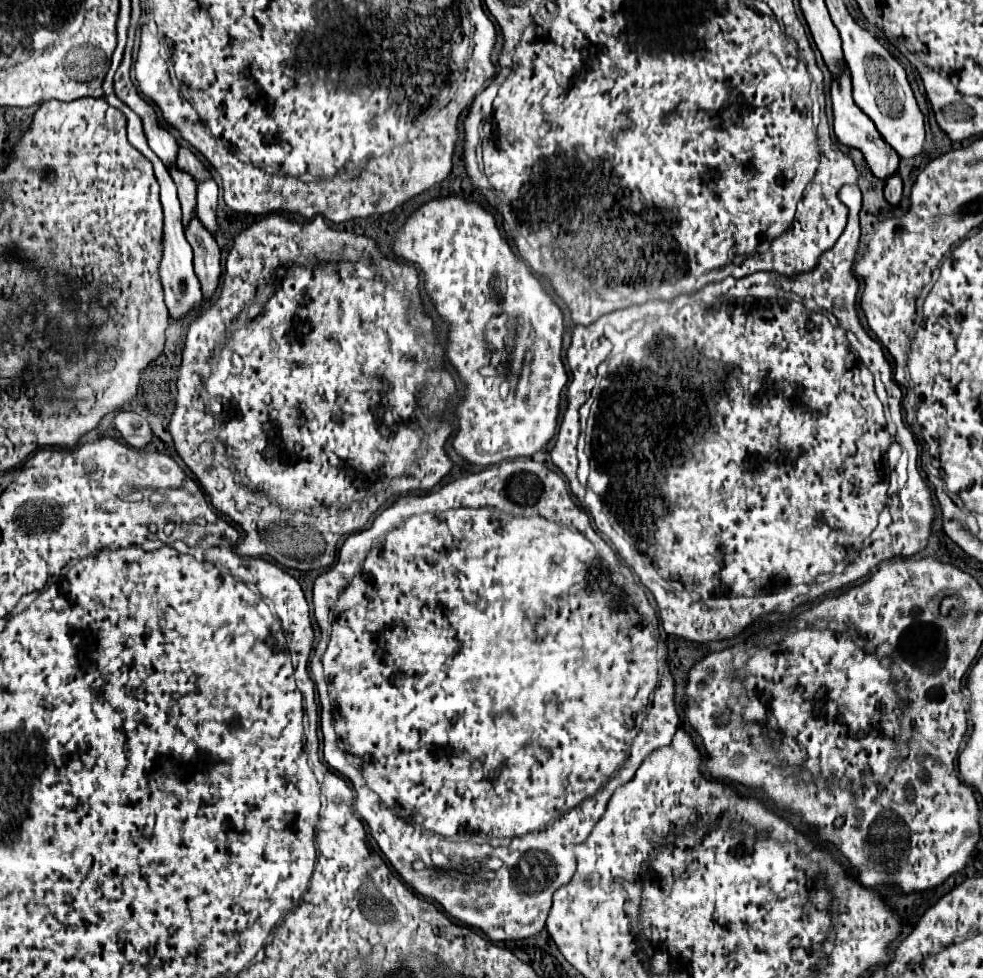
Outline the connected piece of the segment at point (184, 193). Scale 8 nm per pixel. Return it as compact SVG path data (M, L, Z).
M171 166L171 178L177 184L177 192L179 192L179 200L181 200L181 208L183 208L183 226L187 228L187 224L191 222L191 218L195 216L195 196L197 196L197 184L195 180L191 180L191 176L187 176L185 172L179 172L179 168Z

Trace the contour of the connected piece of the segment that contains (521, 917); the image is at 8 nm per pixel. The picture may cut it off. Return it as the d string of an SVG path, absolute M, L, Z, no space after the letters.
M519 458L467 474L421 496L399 496L395 504L375 518L371 528L351 534L343 542L337 564L319 574L313 586L314 617L321 636L311 660L311 676L315 684L327 682L335 712L335 730L333 712L321 712L325 762L353 782L357 792L355 813L366 822L379 850L401 878L421 898L439 902L451 918L483 930L493 942L529 938L545 928L553 892L567 884L575 872L573 848L589 836L597 820L603 816L613 792L635 776L647 754L671 744L673 734L679 728L675 682L665 662L667 652L661 644L655 608L649 604L643 588L635 582L629 568L625 568L617 556L615 550L591 528L587 512L569 496L565 480L545 464L533 462L531 458Z

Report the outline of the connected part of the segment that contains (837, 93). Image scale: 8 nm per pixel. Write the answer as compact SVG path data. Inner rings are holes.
M843 72L839 78L833 78L833 84L831 84L831 100L833 100L833 116L835 116L835 124L833 126L835 126L837 140L841 144L849 146L849 148L857 148L859 152L863 152L865 162L867 162L867 166L869 166L869 170L873 172L875 178L887 180L889 176L893 176L897 172L897 168L899 168L899 156L897 156L897 152L885 140L881 140L875 124L853 102L849 72Z

